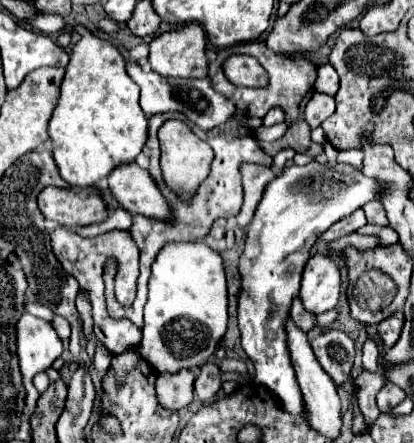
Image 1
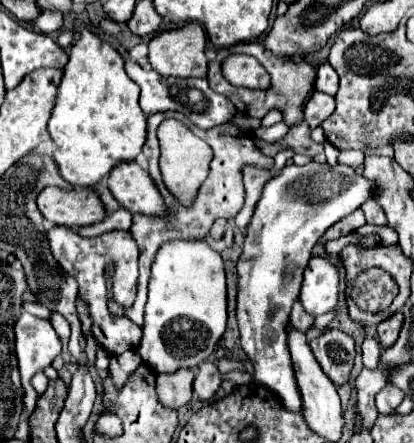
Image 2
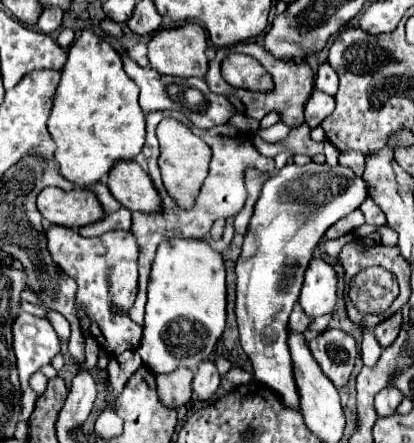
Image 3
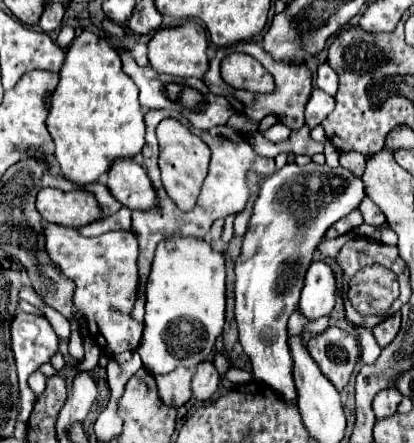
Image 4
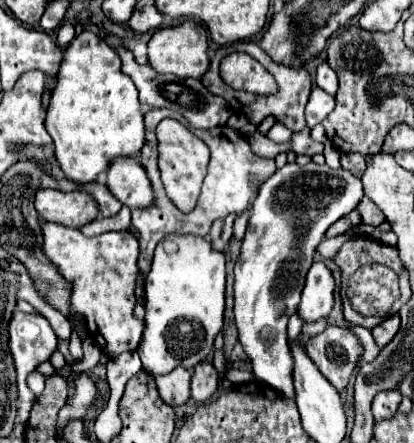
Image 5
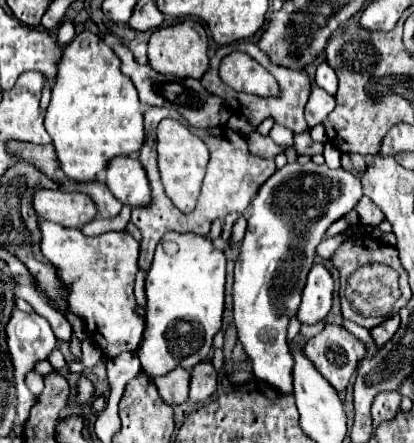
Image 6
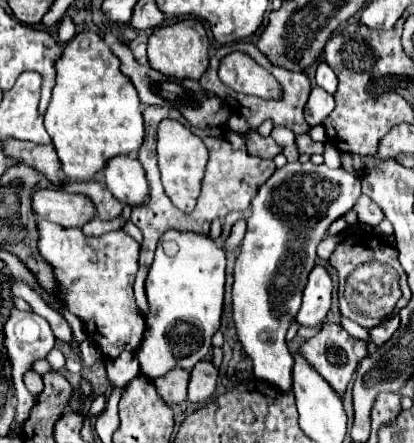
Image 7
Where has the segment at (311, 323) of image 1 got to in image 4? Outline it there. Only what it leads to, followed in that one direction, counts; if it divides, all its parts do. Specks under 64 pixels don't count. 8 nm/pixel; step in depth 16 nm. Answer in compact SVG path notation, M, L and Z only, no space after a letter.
M296 306L296 310L294 310L292 316L290 316L290 322L288 322L288 334L290 334L290 336L294 336L294 334L302 334L306 324L308 324L308 318L302 316L300 308Z

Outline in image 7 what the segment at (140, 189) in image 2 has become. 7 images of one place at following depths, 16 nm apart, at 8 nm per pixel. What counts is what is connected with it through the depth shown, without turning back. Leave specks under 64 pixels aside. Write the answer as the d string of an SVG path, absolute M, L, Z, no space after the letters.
M116 156L108 168L104 168L108 190L128 206L138 206L148 202L148 180L144 168L138 160L130 156Z

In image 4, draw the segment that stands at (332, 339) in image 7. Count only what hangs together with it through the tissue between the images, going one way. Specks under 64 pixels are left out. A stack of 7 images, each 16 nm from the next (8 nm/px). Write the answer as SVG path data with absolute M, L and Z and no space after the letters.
M326 328L308 342L308 350L320 366L322 374L338 390L342 390L350 380L356 358L360 356L356 338L340 328Z

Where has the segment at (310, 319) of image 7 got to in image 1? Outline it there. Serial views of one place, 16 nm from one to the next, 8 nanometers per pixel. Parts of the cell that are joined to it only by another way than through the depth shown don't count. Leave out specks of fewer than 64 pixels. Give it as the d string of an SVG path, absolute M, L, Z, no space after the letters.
M310 252L302 272L300 298L308 312L332 310L340 298L340 268L328 252Z

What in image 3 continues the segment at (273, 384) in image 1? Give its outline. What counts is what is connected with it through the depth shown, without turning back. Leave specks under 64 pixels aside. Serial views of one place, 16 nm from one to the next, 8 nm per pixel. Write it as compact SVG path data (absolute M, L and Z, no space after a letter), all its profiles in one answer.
M310 162L306 166L296 166L296 164L286 164L280 172L270 176L262 188L262 194L254 206L254 216L248 224L248 232L244 238L242 254L236 262L236 318L238 318L238 328L240 328L240 344L244 352L248 354L252 366L254 366L254 378L268 388L272 388L284 404L292 410L300 410L300 396L298 388L294 382L292 374L292 360L290 360L290 350L286 344L288 338L288 316L292 312L292 304L298 302L300 288L302 288L302 278L308 268L308 260L312 260L312 250L324 236L324 232L338 222L340 218L348 216L360 204L370 198L370 184L354 174L352 168L346 166L336 166L330 168L328 164L316 164Z

